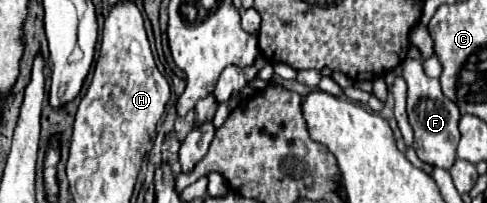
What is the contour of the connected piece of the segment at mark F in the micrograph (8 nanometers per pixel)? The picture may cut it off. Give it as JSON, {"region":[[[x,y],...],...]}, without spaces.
{"region":[[[405,59],[403,61],[403,79],[407,83],[407,117],[409,125],[413,127],[415,133],[415,143],[413,149],[421,161],[433,163],[435,167],[449,169],[455,161],[455,149],[459,141],[459,129],[457,121],[461,117],[457,105],[449,101],[439,85],[439,79],[433,79],[425,73],[423,61],[415,59]]]}

